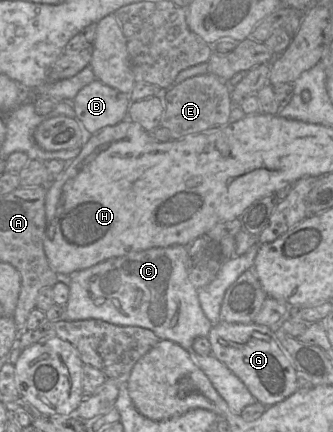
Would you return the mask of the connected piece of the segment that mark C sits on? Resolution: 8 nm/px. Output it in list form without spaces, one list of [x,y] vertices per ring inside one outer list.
[[[175,244],[130,252],[124,256],[107,259],[87,269],[75,271],[69,275],[69,298],[63,320],[98,319],[118,326],[142,327],[151,330],[160,340],[169,340],[178,344],[188,352],[192,362],[208,377],[230,410],[240,415],[245,407],[257,402],[254,396],[244,383],[216,357],[213,355],[201,356],[193,349],[194,340],[199,337],[207,337],[213,324],[201,308],[198,290],[189,281],[187,259],[188,246]]]

